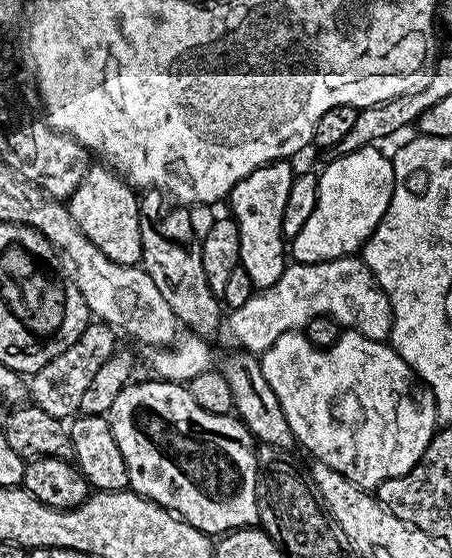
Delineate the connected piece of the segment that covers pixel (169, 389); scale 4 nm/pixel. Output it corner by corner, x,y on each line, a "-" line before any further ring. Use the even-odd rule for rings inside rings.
132,381
113,400
109,415
113,440
125,456
129,468
129,487
136,494
164,506
193,528
212,536
222,536
232,530
254,527
259,521
259,456
256,439
246,426
231,414
214,414
199,407
189,396
186,385
178,382

